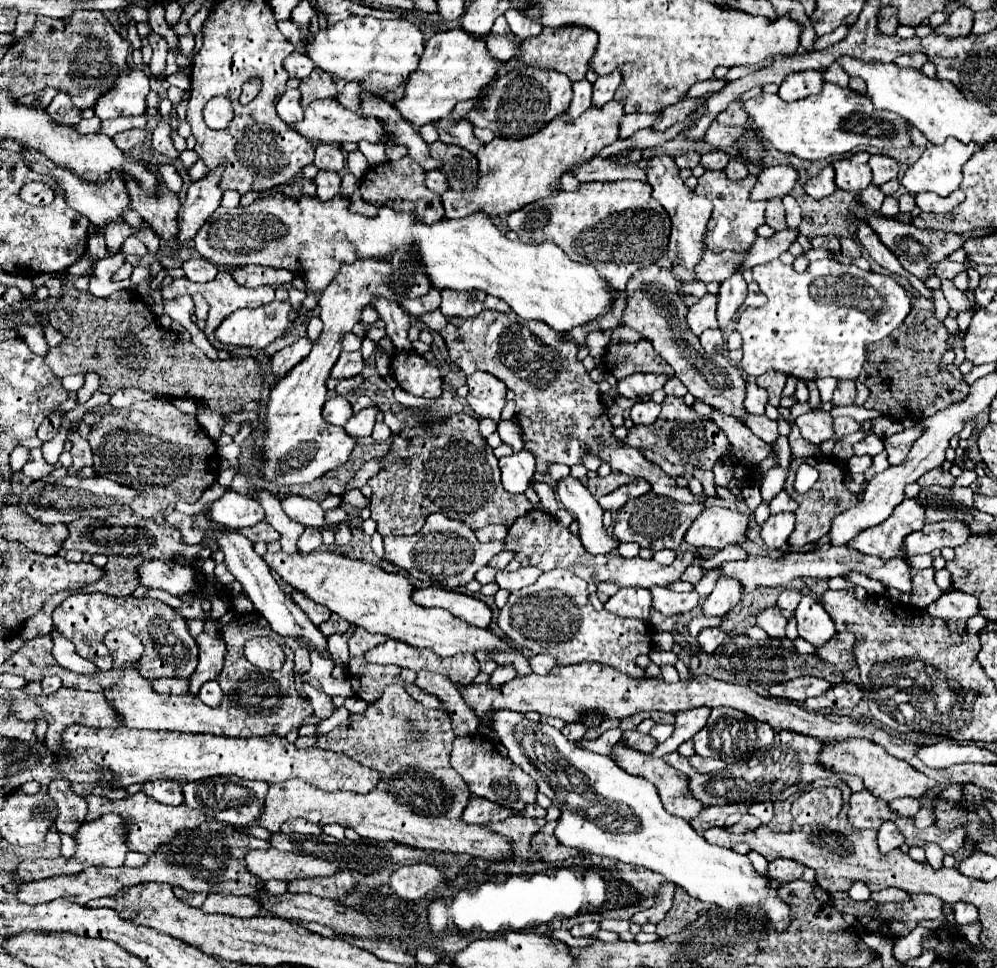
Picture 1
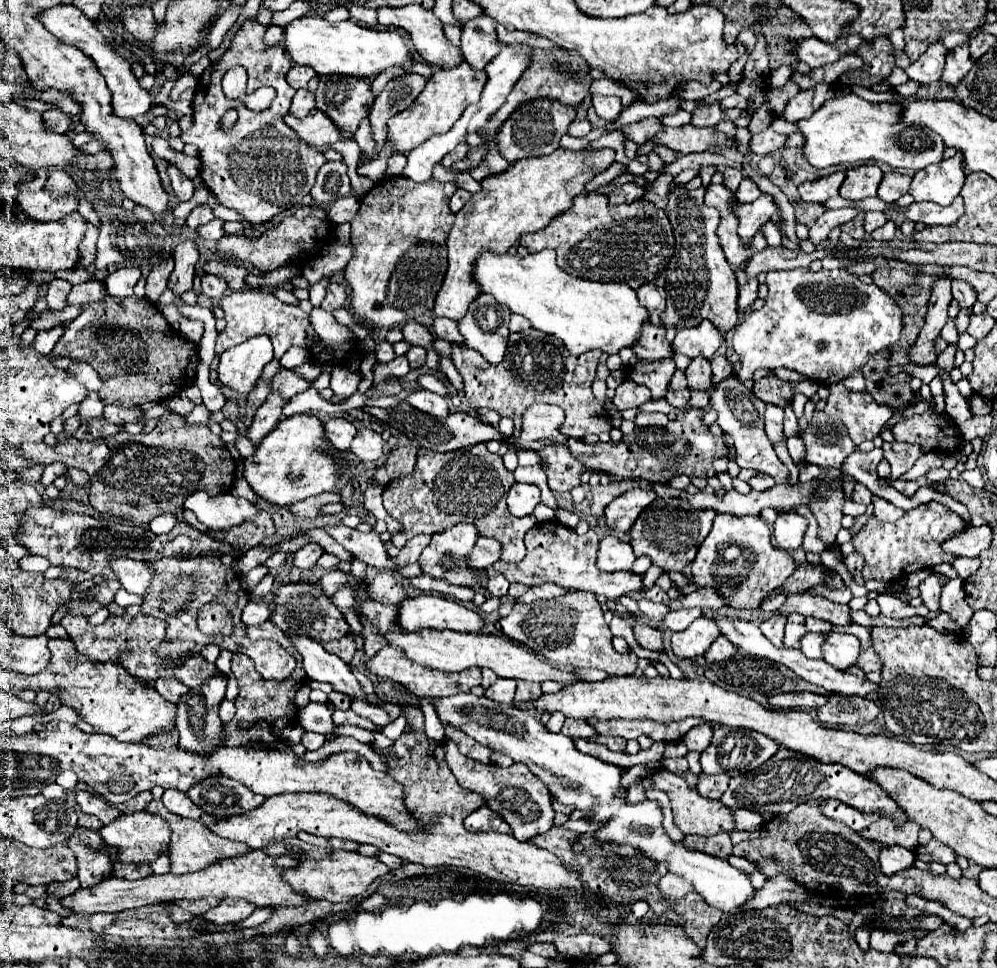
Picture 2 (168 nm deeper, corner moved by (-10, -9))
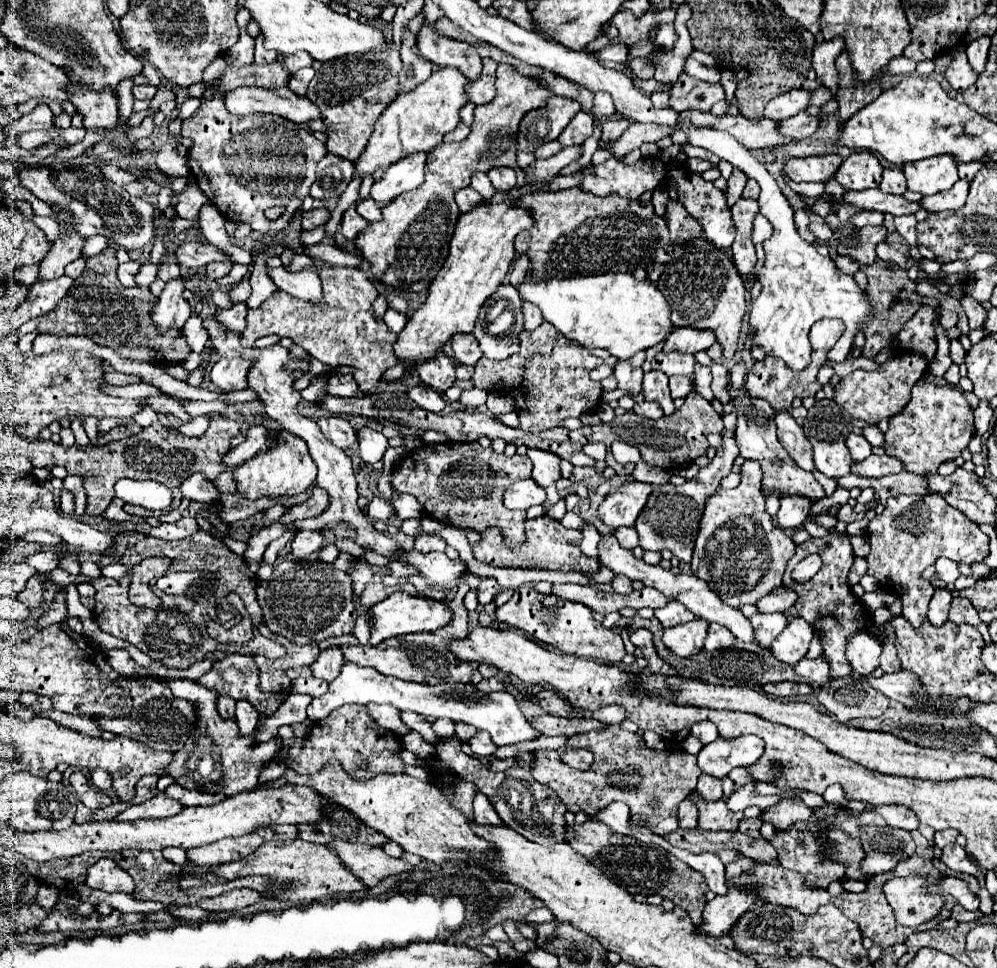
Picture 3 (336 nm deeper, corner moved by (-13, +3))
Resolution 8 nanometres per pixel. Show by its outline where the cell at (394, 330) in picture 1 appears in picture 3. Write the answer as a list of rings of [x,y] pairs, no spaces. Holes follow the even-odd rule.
[[[441,350],[435,354],[435,358],[431,358],[431,362],[417,362],[415,370],[419,378],[437,392],[447,390],[455,382],[455,362]]]

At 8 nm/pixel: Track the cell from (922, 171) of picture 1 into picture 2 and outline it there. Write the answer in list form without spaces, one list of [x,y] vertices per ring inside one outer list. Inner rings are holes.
[[[956,154],[954,158],[942,160],[938,164],[932,164],[912,176],[912,184],[908,188],[908,194],[916,202],[936,202],[940,206],[952,204],[952,198],[960,194],[960,188],[964,184],[964,172],[962,172],[962,154]]]

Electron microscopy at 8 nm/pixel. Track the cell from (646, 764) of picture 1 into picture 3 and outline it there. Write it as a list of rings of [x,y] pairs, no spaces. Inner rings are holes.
[[[693,790],[687,796],[699,810],[699,828],[705,830],[737,830],[739,820],[743,818],[743,812],[731,812],[727,808],[725,800],[717,800],[717,802],[703,802],[703,798],[699,798],[699,792]]]

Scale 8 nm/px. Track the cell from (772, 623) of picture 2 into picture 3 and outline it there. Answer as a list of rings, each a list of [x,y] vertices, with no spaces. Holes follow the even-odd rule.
[[[757,612],[755,616],[749,618],[749,622],[755,628],[757,642],[763,648],[769,648],[771,642],[779,636],[779,632],[783,632],[783,628],[787,626],[787,616],[783,612],[775,612],[775,614]]]

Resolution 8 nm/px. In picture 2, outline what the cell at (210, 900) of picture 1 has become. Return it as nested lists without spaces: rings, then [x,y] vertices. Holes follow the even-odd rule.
[[[222,900],[216,908],[208,910],[202,918],[212,924],[230,924],[248,918],[254,910],[256,906],[246,900]]]

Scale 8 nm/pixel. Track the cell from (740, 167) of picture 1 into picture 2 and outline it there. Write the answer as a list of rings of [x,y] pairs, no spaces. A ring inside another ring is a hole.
[[[744,178],[742,184],[740,184],[740,188],[738,188],[738,192],[736,192],[736,198],[738,198],[740,202],[752,202],[752,200],[756,200],[760,194],[762,194],[762,192],[758,190],[758,186],[756,186],[750,178]]]

